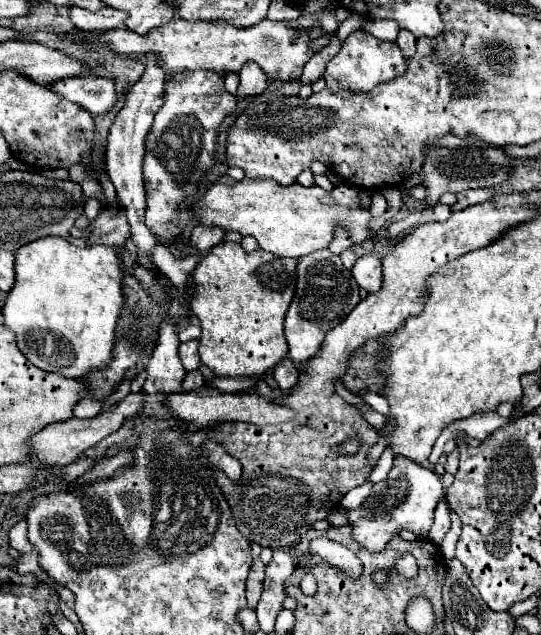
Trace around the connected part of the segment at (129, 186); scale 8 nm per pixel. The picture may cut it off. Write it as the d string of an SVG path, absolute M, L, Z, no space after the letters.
M148 54L144 78L140 78L140 82L136 82L128 90L126 104L122 106L122 110L114 118L114 124L112 124L110 134L108 134L108 146L106 146L106 172L108 172L110 180L112 180L114 188L116 188L116 194L120 198L122 206L126 208L128 224L132 228L132 240L136 242L136 246L140 250L138 252L138 262L148 264L152 268L156 268L156 266L152 264L148 254L158 244L158 240L144 224L146 198L144 198L144 182L142 182L142 158L146 154L146 144L144 144L146 134L150 130L154 114L160 110L162 100L164 100L164 84L166 84L164 70L160 70L158 64L156 64L156 58L152 58L152 54Z

